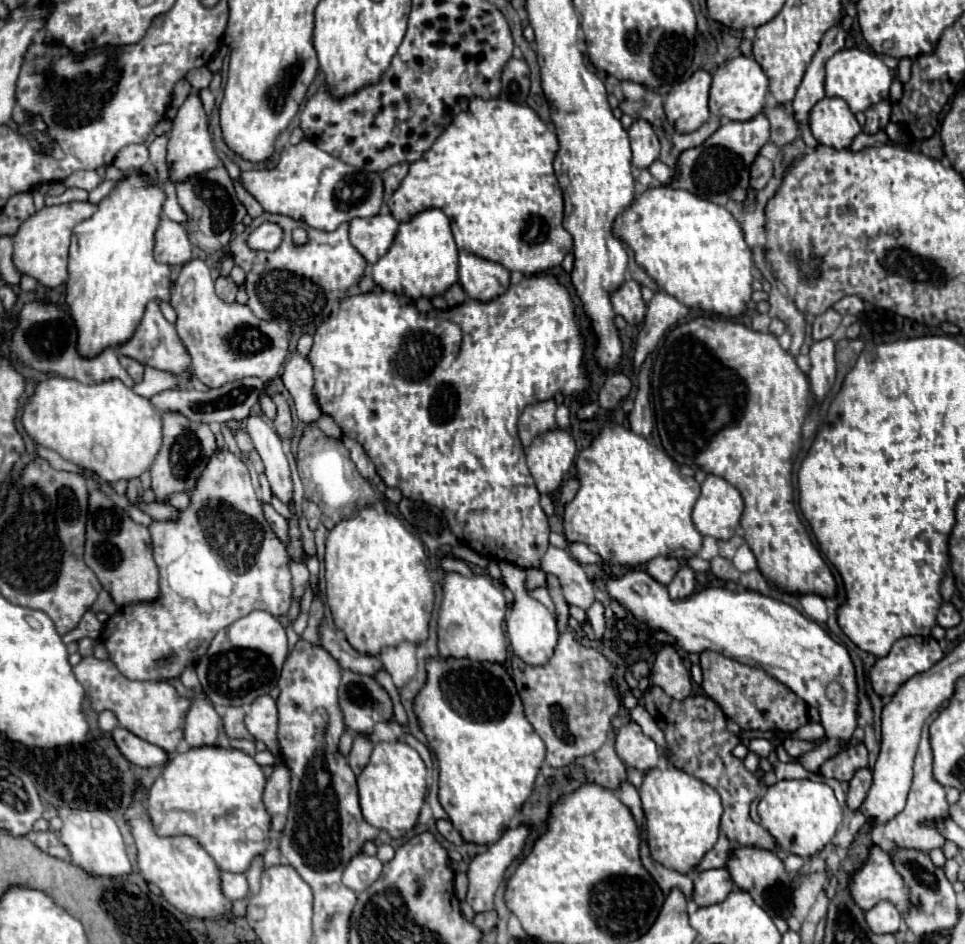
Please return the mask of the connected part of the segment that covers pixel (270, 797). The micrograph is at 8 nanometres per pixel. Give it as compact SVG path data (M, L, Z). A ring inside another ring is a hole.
M282 762L268 778L268 784L264 790L264 804L272 816L274 830L284 830L284 822L288 816L288 804L290 804L288 792L290 792L290 772Z

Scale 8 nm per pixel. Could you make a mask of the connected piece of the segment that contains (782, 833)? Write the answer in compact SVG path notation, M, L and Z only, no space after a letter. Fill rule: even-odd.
M780 780L768 786L758 804L758 814L762 818L762 826L774 836L780 848L802 858L810 858L822 850L842 822L842 806L838 804L832 788L812 780Z

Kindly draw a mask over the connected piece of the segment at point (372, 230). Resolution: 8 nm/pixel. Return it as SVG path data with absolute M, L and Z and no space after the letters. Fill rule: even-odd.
M392 216L354 218L350 222L350 242L364 256L368 264L378 262L390 248L398 230L398 222Z

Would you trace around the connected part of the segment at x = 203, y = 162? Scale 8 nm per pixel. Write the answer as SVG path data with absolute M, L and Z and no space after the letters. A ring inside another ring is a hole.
M190 92L186 102L180 106L174 126L170 132L170 142L168 142L168 162L170 162L170 178L172 182L182 182L192 174L200 174L204 170L212 170L220 164L220 158L214 150L212 136L208 130L208 116L204 112L202 100L198 92Z

